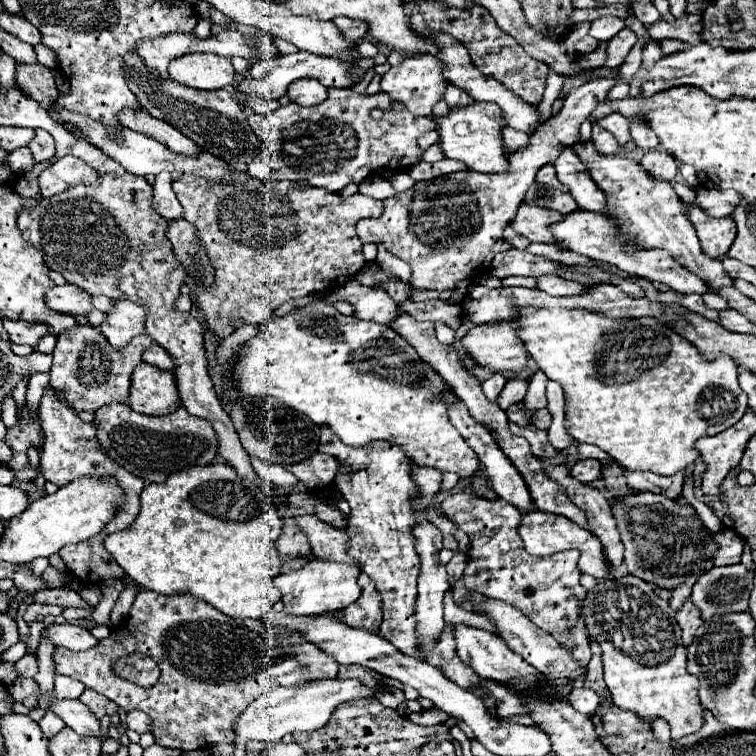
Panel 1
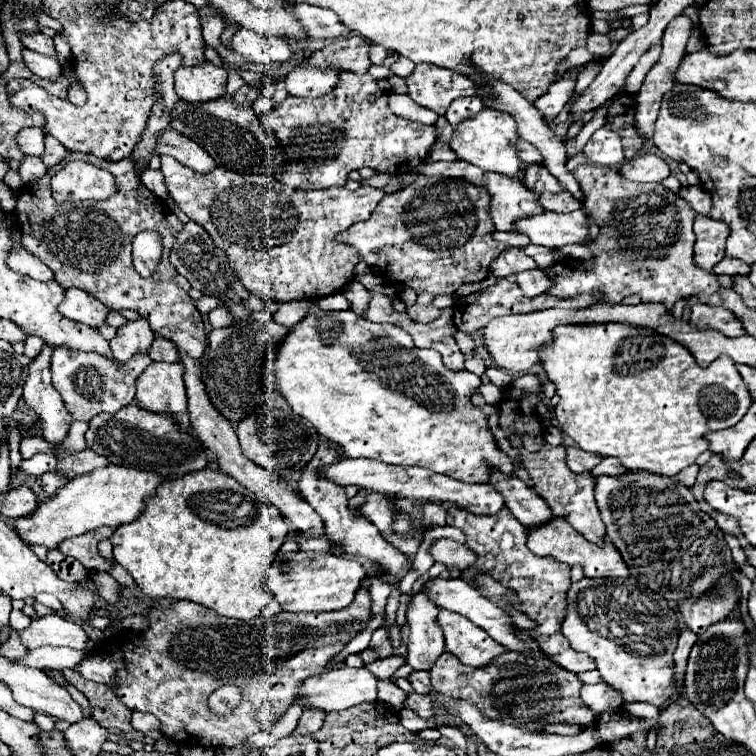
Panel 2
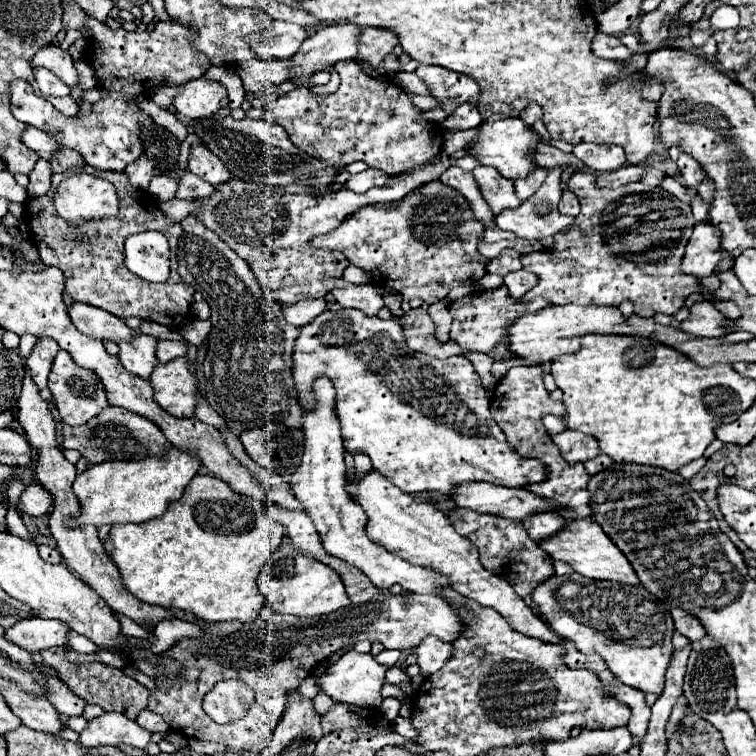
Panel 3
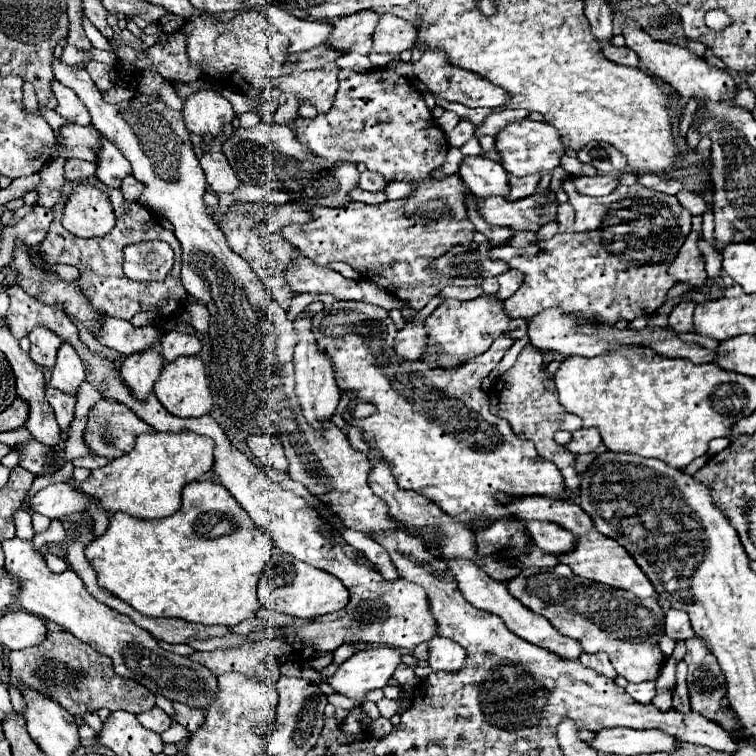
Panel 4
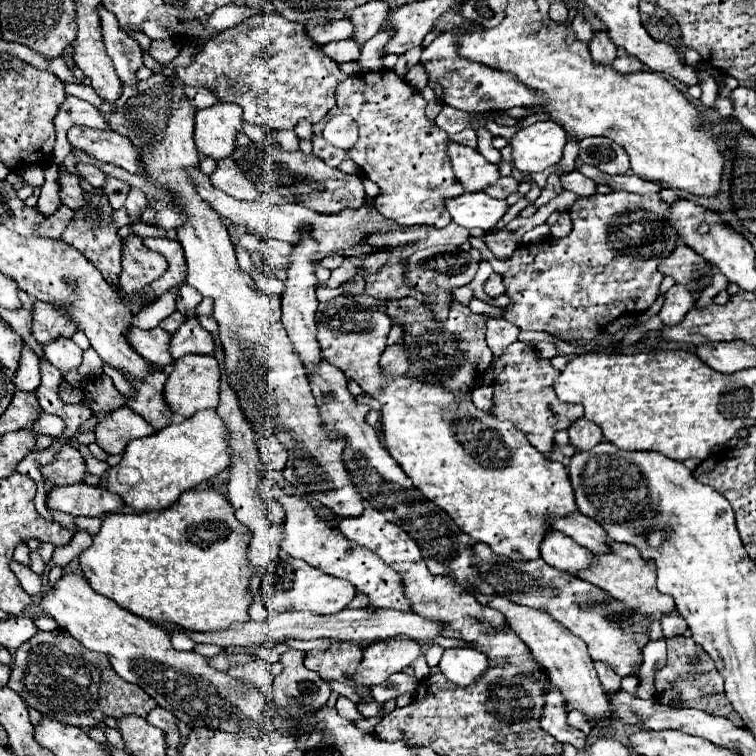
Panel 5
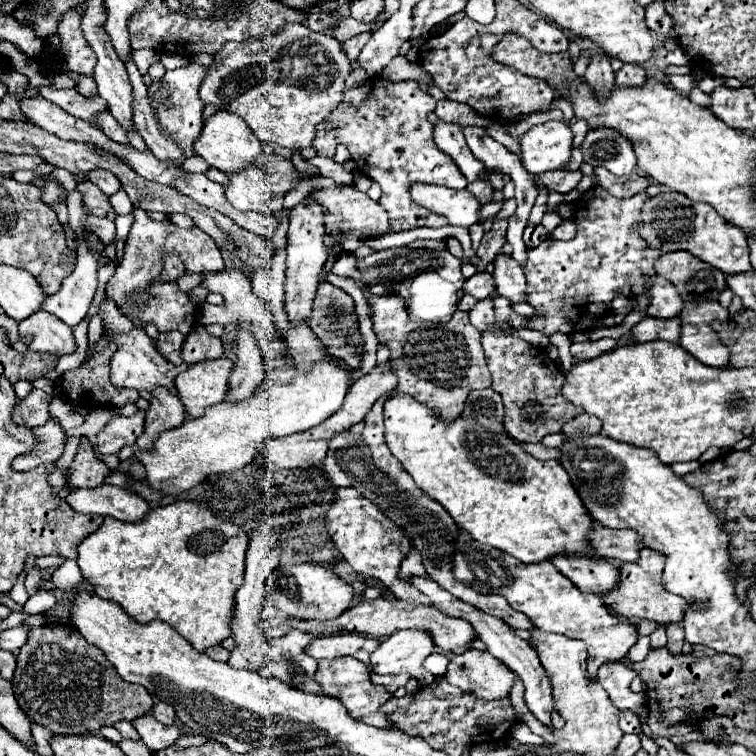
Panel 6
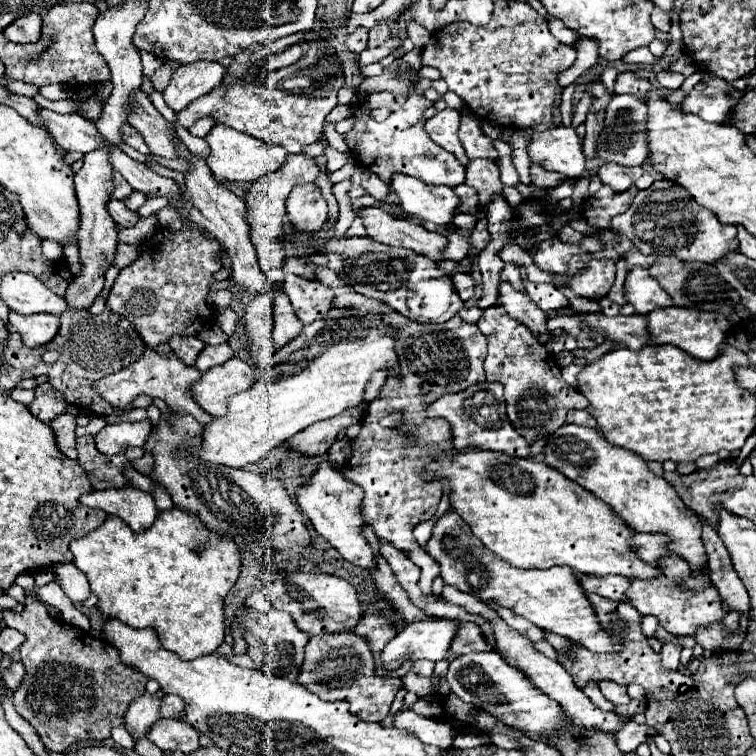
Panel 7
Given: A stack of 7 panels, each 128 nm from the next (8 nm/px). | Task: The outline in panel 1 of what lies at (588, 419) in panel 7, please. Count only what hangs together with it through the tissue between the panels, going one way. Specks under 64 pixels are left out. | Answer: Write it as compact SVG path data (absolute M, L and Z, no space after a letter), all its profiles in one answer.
M588 458L588 460L578 460L578 462L572 466L570 474L572 474L576 480L580 480L580 482L592 482L592 480L596 480L596 478L602 474L600 462L598 462L598 460L592 460L592 458Z

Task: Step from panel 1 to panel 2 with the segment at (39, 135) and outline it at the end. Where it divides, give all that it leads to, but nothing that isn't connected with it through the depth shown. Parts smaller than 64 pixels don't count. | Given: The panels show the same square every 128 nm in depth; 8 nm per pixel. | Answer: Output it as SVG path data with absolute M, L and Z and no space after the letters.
M46 136L46 152L42 156L42 162L48 168L52 168L52 166L64 162L66 156L68 156L68 150L58 140L52 140L52 136Z

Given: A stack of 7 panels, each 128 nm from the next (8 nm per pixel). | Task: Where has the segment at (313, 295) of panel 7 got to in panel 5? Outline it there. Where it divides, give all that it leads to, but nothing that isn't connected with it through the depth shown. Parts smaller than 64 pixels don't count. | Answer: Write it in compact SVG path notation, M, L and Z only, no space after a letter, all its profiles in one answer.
M336 296L318 306L316 324L322 356L342 370L346 378L356 380L366 394L374 396L382 404L386 450L402 466L406 476L412 478L414 486L428 500L448 512L456 526L476 542L484 542L496 554L512 560L536 560L542 540L552 530L550 522L576 512L576 500L566 468L548 460L542 452L536 452L536 448L528 444L526 436L516 430L512 422L502 422L488 412L480 412L472 404L470 396L456 396L452 392L444 392L440 386L408 380L408 376L386 378L378 370L378 358L386 348L386 336L392 328L392 320L388 320L384 312L364 308L348 296Z

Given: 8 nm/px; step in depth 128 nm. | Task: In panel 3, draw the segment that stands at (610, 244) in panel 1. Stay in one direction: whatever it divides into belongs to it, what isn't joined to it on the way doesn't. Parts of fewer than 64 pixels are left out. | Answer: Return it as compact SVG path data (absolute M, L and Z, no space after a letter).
M556 168L550 170L550 174L544 180L542 188L534 196L530 196L528 200L524 200L518 208L506 208L506 210L502 210L494 218L496 220L496 226L502 228L502 230L510 230L518 238L524 238L524 240L542 240L542 238L554 236L560 230L566 230L574 222L574 218L562 216L558 212L558 202L560 202L560 174L562 172L556 172Z

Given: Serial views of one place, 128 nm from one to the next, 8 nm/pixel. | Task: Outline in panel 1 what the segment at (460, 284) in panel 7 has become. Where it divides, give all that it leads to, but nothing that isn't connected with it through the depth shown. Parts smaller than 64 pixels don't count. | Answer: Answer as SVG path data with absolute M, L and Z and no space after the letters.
M552 274L552 276L536 276L536 288L550 296L574 296L576 292L584 292L584 288L588 286L582 286L580 282L570 282Z

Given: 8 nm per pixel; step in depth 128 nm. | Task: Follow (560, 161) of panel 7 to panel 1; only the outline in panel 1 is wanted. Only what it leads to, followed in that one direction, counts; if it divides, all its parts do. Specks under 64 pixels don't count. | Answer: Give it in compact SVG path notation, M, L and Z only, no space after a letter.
M474 102L468 108L450 110L450 114L446 118L440 118L438 122L442 150L446 158L460 160L474 172L486 172L486 174L506 172L508 154L504 152L504 144L502 144L504 126L506 126L506 120L502 116L502 110L490 102Z

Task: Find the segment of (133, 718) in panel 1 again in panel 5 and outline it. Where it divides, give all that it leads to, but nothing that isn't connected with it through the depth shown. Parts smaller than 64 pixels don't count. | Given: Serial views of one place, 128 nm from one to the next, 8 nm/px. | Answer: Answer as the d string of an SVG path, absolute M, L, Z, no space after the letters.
M156 706L148 716L148 722L150 724L154 724L154 726L158 726L160 730L164 730L166 734L166 744L171 748L178 748L180 744L180 732L178 729L178 724L176 724L176 718L174 718L174 714L172 712L168 712L168 710L164 710L164 708L160 708L160 706Z

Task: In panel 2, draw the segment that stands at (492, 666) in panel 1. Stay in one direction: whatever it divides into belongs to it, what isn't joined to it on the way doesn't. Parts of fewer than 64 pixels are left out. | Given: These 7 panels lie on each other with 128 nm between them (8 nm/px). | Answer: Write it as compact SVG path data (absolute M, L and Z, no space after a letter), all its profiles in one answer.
M438 608L438 626L446 638L446 650L456 654L464 664L478 668L496 658L498 652L504 652L504 646L496 644L482 628L476 628L468 618L458 612Z

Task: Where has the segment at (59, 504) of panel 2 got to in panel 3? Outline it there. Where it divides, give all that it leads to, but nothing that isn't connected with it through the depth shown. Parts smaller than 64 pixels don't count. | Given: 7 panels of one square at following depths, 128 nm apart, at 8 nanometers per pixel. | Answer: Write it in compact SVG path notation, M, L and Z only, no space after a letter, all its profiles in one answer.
M176 446L168 448L162 458L144 458L144 460L114 460L90 466L86 472L78 474L74 480L74 492L80 500L82 514L74 520L68 520L68 526L80 524L126 524L126 522L148 522L166 512L166 508L180 500L188 482L198 474L202 462L196 452L178 450Z

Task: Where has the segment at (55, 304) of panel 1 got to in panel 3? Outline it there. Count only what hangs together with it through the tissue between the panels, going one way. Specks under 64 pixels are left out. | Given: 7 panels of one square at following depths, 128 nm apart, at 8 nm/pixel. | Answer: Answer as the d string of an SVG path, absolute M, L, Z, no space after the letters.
M74 304L68 310L68 314L70 314L70 320L74 322L74 326L82 334L102 340L102 342L106 342L106 340L132 342L140 334L140 330L128 328L122 318L116 318L110 312L104 312L102 308L92 308L90 304Z

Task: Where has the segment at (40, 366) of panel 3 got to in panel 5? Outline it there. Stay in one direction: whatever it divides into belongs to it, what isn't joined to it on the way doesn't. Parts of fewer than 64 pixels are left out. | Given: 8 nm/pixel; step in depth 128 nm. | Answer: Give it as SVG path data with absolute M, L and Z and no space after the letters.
M40 300L34 304L32 332L40 344L46 344L46 342L54 340L56 336L70 338L76 330L78 330L76 322L60 306L40 302Z

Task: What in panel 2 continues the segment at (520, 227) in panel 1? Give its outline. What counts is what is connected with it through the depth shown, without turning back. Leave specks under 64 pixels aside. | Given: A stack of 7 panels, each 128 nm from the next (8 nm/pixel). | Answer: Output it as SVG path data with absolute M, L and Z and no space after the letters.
M496 172L484 174L486 188L490 192L490 214L496 230L512 232L512 220L520 216L532 216L544 208L538 204L538 196L528 192L518 178L508 180Z

